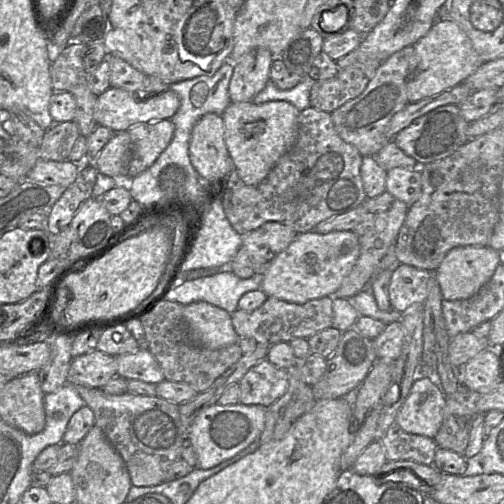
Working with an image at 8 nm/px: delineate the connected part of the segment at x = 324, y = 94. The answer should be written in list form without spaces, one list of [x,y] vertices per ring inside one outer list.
[[[372,58],[362,62],[360,65],[348,66],[345,68],[339,67],[339,71],[335,77],[327,80],[318,80],[312,86],[310,92],[310,106],[317,110],[331,113],[364,91],[381,63],[382,62],[378,59]]]

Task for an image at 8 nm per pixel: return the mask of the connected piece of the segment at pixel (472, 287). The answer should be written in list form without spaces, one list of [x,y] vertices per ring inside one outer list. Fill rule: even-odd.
[[[487,246],[451,249],[435,272],[444,300],[464,300],[475,295],[500,264],[499,251]]]

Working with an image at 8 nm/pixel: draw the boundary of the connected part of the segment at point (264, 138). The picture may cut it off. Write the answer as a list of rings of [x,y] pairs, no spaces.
[[[283,100],[262,104],[230,102],[222,114],[225,142],[234,170],[246,185],[257,185],[273,169],[279,159],[294,145],[298,134],[299,110]]]

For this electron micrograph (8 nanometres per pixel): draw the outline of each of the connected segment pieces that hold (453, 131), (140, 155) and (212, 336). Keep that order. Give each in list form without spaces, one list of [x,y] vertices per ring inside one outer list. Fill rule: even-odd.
[[[447,104],[415,119],[399,131],[392,141],[408,156],[420,164],[429,164],[444,159],[469,141],[469,123],[461,116],[458,105]]]
[[[171,119],[140,123],[128,130],[132,143],[130,178],[138,176],[158,159],[170,144],[174,130]]]
[[[198,301],[184,307],[189,340],[196,346],[211,350],[238,343],[231,314],[208,302]]]

